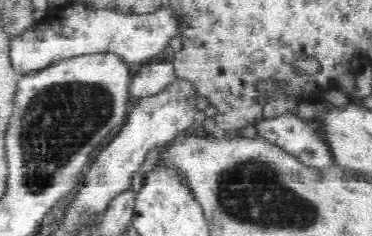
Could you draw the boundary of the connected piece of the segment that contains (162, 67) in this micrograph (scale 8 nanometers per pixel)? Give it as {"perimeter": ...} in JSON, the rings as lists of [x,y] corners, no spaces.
{"perimeter":[[[171,62],[145,63],[142,68],[131,77],[129,95],[132,97],[153,96],[158,91],[172,84],[177,78],[175,68]]]}

